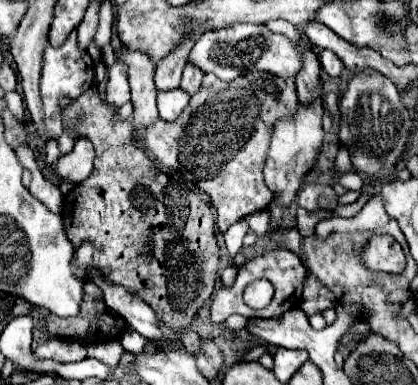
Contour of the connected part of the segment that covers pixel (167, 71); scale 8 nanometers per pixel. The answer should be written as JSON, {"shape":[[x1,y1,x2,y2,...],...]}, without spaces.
{"shape":[[201,32,187,36,173,54,169,54,165,60,161,60,157,64,155,70,155,86,157,90,175,90,179,88,179,80,181,80,181,72,187,64,187,56,189,56,189,48,195,44,195,40,201,36]]}

